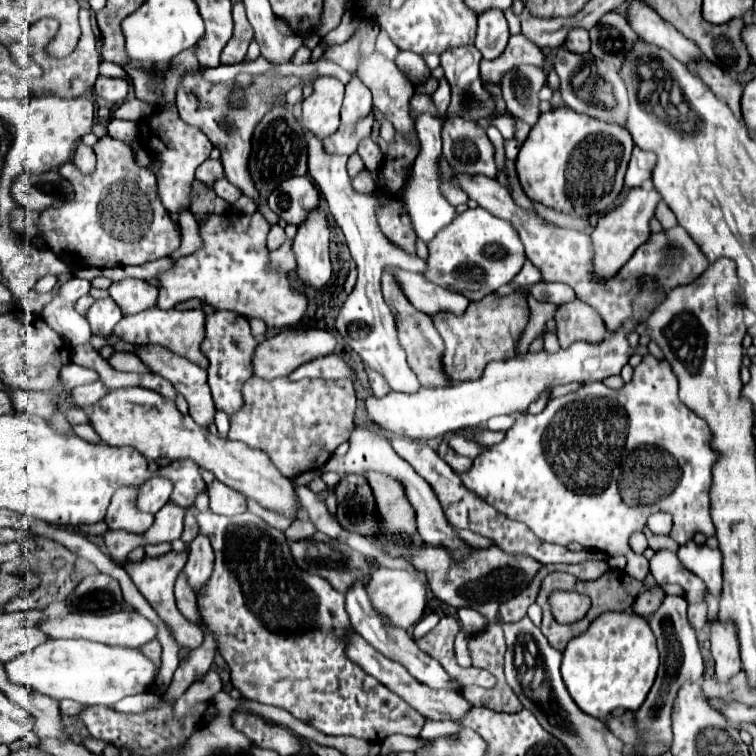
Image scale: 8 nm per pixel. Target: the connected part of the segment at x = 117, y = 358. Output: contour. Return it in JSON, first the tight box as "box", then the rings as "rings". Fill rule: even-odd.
{"box":[108,352,140,372],"rings":[[[114,352],[108,362],[122,372],[140,372],[140,360],[132,352]]]}

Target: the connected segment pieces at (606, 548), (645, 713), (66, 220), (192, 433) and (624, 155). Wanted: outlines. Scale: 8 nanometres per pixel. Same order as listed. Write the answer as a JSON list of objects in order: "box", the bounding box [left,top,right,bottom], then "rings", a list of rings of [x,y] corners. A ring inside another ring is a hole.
[{"box":[460,354,716,580],"rings":[[[646,354],[644,360],[634,368],[632,382],[626,384],[620,390],[610,390],[602,382],[584,384],[578,392],[566,394],[562,398],[552,398],[548,402],[548,406],[540,414],[536,414],[536,416],[534,414],[526,414],[526,416],[516,418],[514,426],[506,432],[506,438],[500,444],[492,446],[482,456],[478,456],[474,460],[474,466],[468,472],[460,474],[460,478],[462,478],[464,486],[468,486],[468,490],[476,492],[482,500],[492,504],[496,510],[500,510],[508,518],[524,522],[540,540],[554,542],[554,544],[560,544],[560,546],[566,546],[570,542],[580,542],[584,548],[592,548],[592,550],[598,548],[602,552],[608,552],[610,556],[626,556],[628,558],[626,572],[630,576],[638,578],[638,580],[644,580],[648,576],[648,564],[636,562],[636,554],[632,552],[632,548],[628,544],[628,538],[632,536],[632,532],[642,530],[646,526],[646,520],[648,520],[648,516],[652,512],[660,512],[662,510],[662,512],[674,514],[674,526],[672,526],[670,536],[676,542],[692,540],[694,532],[704,532],[706,536],[714,536],[714,524],[710,520],[710,500],[708,500],[708,490],[710,490],[710,484],[712,484],[712,464],[714,462],[716,462],[716,454],[710,448],[710,428],[708,428],[708,424],[680,402],[680,398],[678,398],[678,380],[676,380],[676,374],[672,372],[670,364],[666,360],[654,358],[652,354]],[[620,484],[626,484],[626,498],[622,496]]]},{"box":[634,594,704,744],"rings":[[[668,594],[664,598],[662,606],[650,618],[650,628],[652,628],[656,640],[658,640],[660,668],[658,668],[656,682],[654,682],[652,690],[648,692],[644,704],[634,712],[634,716],[636,716],[636,728],[640,728],[640,734],[646,736],[640,744],[648,744],[648,742],[670,744],[672,742],[670,714],[672,714],[672,706],[674,706],[676,694],[678,694],[678,690],[688,680],[698,680],[702,676],[702,672],[704,672],[704,660],[702,660],[700,648],[698,648],[696,634],[692,630],[692,626],[688,624],[686,606],[688,606],[688,602],[682,596]]]},{"box":[36,136,180,270],"rings":[[[104,136],[94,144],[94,154],[98,166],[90,176],[80,174],[72,162],[60,166],[58,172],[76,190],[76,200],[40,212],[36,228],[46,246],[74,270],[80,266],[136,266],[178,250],[180,232],[158,198],[152,170],[138,166],[134,150],[110,136]]]},{"box":[88,388,300,516],"rings":[[[146,388],[110,390],[88,414],[92,428],[108,446],[132,446],[148,460],[156,458],[192,458],[200,468],[214,472],[214,476],[232,490],[256,500],[264,508],[294,516],[300,508],[294,482],[280,474],[264,450],[232,442],[210,434],[208,428],[198,426],[190,416],[178,412],[176,404]]]},{"box":[516,108,634,216],"rings":[[[554,108],[542,114],[538,124],[530,130],[516,158],[516,174],[524,194],[532,202],[540,202],[564,214],[576,212],[584,216],[592,212],[606,212],[618,200],[624,188],[624,174],[626,174],[632,148],[634,148],[634,142],[626,128],[620,128],[616,124],[604,124],[590,116],[578,114],[570,108]]]}]

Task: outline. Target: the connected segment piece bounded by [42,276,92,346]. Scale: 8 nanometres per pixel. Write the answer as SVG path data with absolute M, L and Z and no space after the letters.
M70 278L60 288L58 294L52 298L50 304L44 306L42 318L44 322L60 334L64 340L68 340L72 346L88 344L92 338L92 332L88 330L88 322L84 316L76 314L74 304L80 296L88 294L90 282L82 278Z

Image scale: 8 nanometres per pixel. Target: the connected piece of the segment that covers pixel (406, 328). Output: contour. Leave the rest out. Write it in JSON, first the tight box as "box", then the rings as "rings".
{"box":[382,270,450,388],"rings":[[[384,270],[382,274],[382,294],[386,304],[390,306],[394,318],[396,318],[396,326],[398,326],[398,340],[402,344],[402,348],[406,350],[408,356],[408,364],[412,366],[414,374],[418,376],[420,384],[426,388],[442,388],[448,386],[450,380],[448,376],[444,376],[444,366],[442,366],[442,352],[444,352],[444,342],[440,340],[440,334],[436,330],[436,326],[432,324],[432,318],[420,310],[416,310],[408,298],[404,296],[404,292],[400,292],[400,284],[396,284],[396,278]]]}

